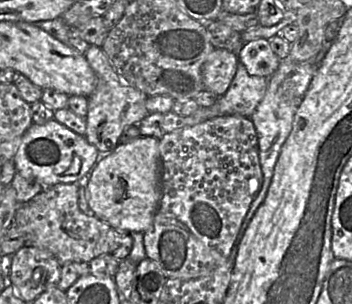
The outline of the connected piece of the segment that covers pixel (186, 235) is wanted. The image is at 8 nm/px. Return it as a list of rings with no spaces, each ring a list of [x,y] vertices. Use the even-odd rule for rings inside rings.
[[[240,115],[218,116],[203,123],[178,129],[172,133],[166,134],[159,140],[159,154],[161,169],[161,200],[154,216],[152,226],[143,233],[146,256],[160,266],[167,279],[190,280],[206,276],[228,261],[243,220],[252,201],[263,185],[263,173],[260,164],[259,143],[255,125],[250,117],[243,117]]]

